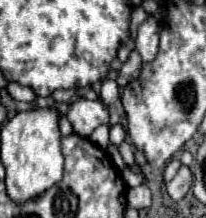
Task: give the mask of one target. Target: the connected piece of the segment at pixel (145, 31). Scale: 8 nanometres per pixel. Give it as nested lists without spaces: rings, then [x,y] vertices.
[[[149,16],[137,30],[137,40],[135,40],[135,48],[141,56],[143,62],[153,62],[157,52],[159,52],[159,32],[161,32],[161,24]]]

